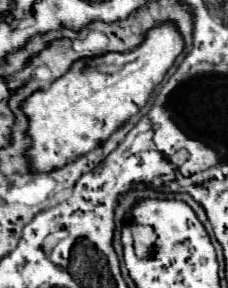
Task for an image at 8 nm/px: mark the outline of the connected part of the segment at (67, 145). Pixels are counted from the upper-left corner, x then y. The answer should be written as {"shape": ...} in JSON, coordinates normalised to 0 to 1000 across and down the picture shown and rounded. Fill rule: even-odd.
{"shape":[[[689,87],[671,94],[618,163],[601,163],[575,184],[469,184],[452,198],[417,205],[364,205],[338,212],[294,260],[250,274],[206,316],[162,316],[145,323],[110,365],[101,385],[127,406],[127,469],[145,483],[145,503],[127,517],[136,538],[136,573],[154,594],[224,594],[250,580],[276,580],[285,566],[338,552],[346,538],[373,538],[382,524],[417,517],[443,503],[496,455],[513,455],[566,406],[583,406],[654,344],[662,316],[715,281],[732,240],[759,226],[768,198],[803,170],[803,135],[785,108],[741,87]]]}

